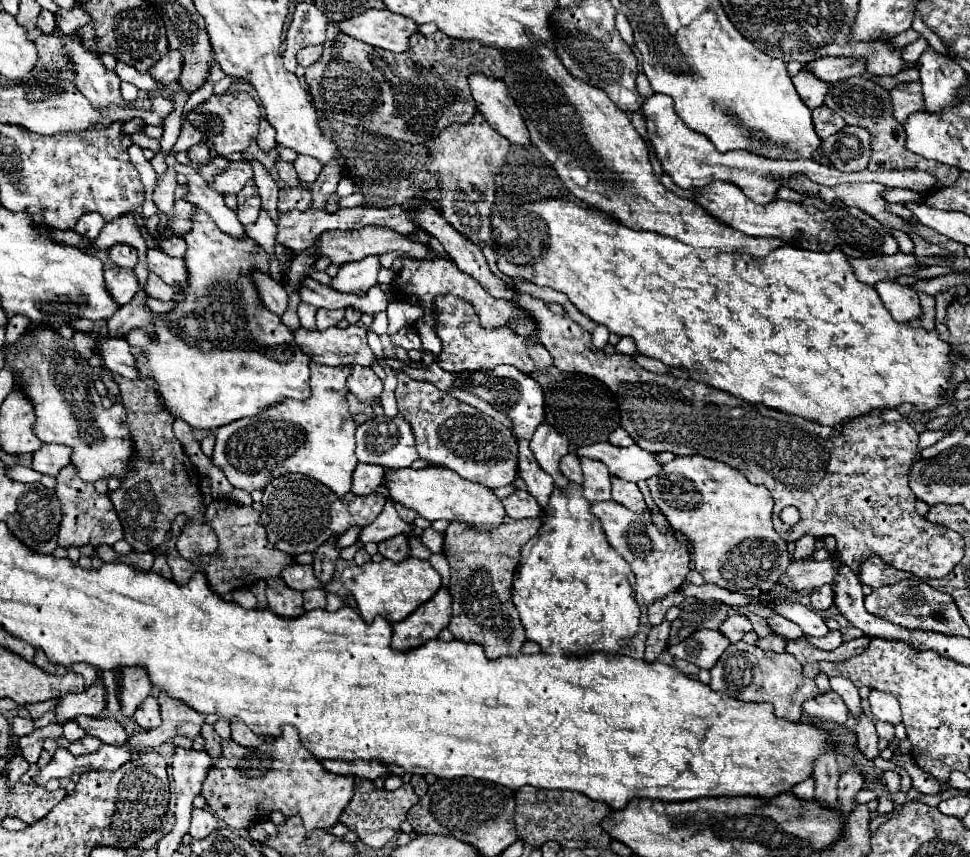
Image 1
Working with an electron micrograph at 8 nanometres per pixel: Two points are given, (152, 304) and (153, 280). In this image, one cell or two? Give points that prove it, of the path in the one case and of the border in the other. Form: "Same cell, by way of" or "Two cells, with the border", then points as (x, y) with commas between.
Two cells, with the border (149, 298), (158, 299), (164, 302), (172, 301), (174, 299)

